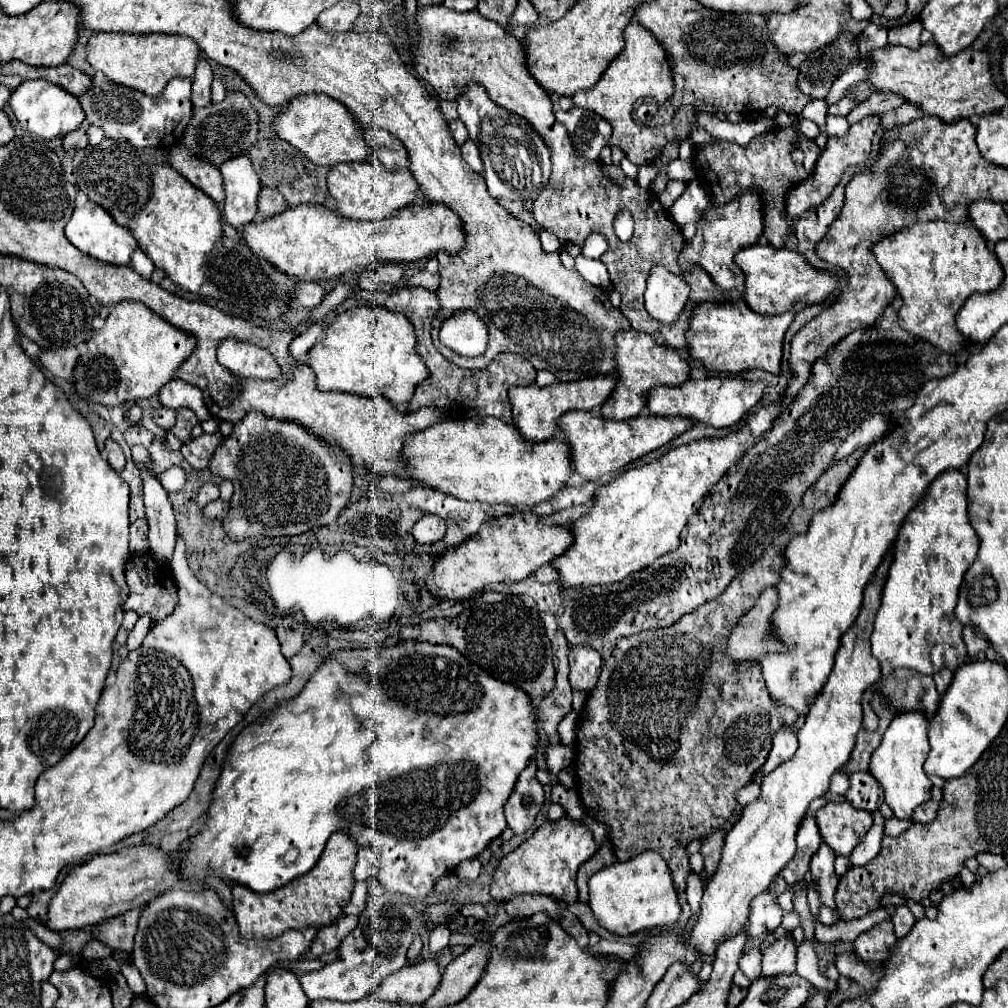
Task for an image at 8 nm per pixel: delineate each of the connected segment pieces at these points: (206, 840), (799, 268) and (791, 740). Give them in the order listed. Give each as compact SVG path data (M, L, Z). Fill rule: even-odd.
M399 641L395 645L383 645L377 649L341 649L331 653L323 665L313 673L305 689L291 701L283 703L273 711L273 715L263 723L253 723L235 739L227 761L223 765L217 789L213 793L213 803L207 811L205 827L189 839L189 851L183 853L181 869L189 879L203 879L205 875L215 875L225 881L241 881L241 885L257 891L275 891L295 877L307 873L319 859L327 839L335 831L345 831L359 847L371 847L381 861L377 881L389 893L403 893L411 899L425 899L439 877L451 875L455 867L483 853L493 839L497 839L505 829L503 805L513 791L519 773L529 765L539 749L539 733L535 721L535 709L529 695L515 685L497 681L485 669L477 669L471 661L465 661L451 645L431 645L423 641Z
M755 243L737 251L735 263L745 275L745 303L751 311L761 315L781 315L787 311L801 311L809 305L821 303L837 287L837 277L829 271L813 269L797 251L775 249L771 245Z
M781 727L781 729L775 733L775 737L773 737L773 749L771 749L771 753L769 753L769 757L767 757L767 763L757 771L755 781L761 783L767 773L771 773L773 769L777 769L777 765L789 761L795 751L797 751L795 729Z

